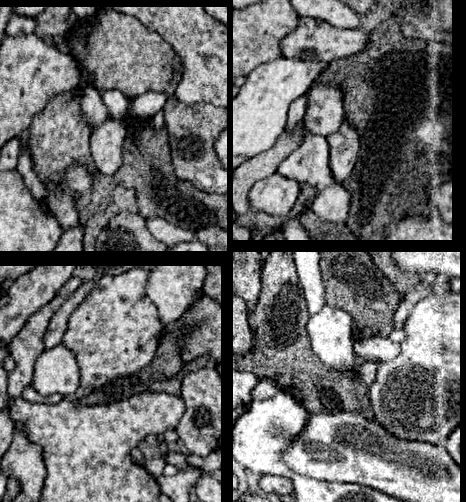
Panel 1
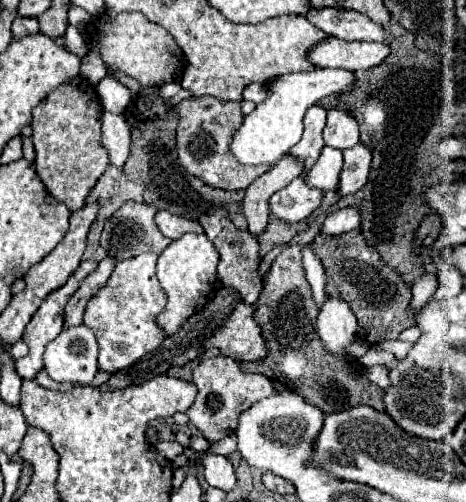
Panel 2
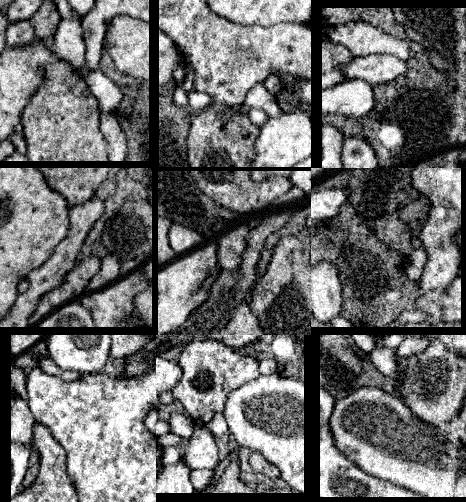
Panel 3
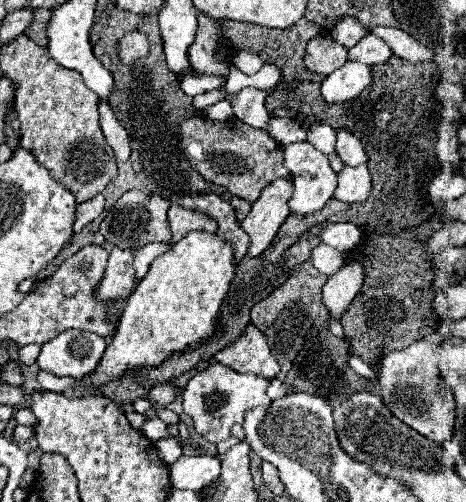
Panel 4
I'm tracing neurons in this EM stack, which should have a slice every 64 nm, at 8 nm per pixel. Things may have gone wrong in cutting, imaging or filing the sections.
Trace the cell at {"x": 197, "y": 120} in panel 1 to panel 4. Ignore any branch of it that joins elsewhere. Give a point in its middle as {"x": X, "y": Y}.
{"x": 228, "y": 154}

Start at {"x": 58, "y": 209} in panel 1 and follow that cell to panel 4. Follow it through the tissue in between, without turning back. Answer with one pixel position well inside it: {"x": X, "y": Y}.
{"x": 59, "y": 116}

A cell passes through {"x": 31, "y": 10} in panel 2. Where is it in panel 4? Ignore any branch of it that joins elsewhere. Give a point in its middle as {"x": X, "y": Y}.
{"x": 13, "y": 25}

